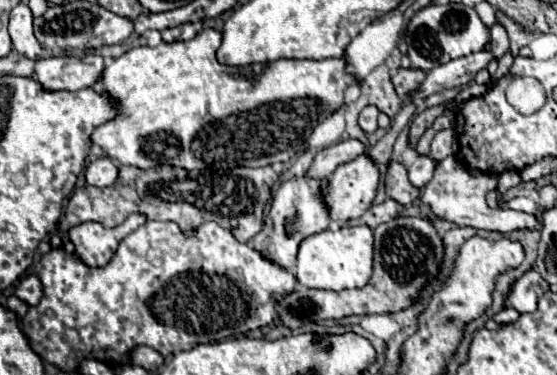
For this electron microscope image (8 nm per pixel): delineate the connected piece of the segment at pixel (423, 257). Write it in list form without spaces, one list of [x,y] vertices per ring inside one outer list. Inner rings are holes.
[[[396,217],[388,223],[382,223],[374,229],[374,273],[370,281],[360,289],[344,289],[344,291],[322,291],[322,289],[306,289],[298,287],[294,293],[288,293],[276,305],[276,317],[282,321],[284,327],[296,329],[300,327],[300,317],[308,317],[316,323],[316,319],[342,319],[348,315],[370,315],[370,313],[394,313],[400,309],[410,307],[416,299],[418,291],[426,285],[426,279],[434,277],[442,263],[442,239],[436,229],[422,217]]]

